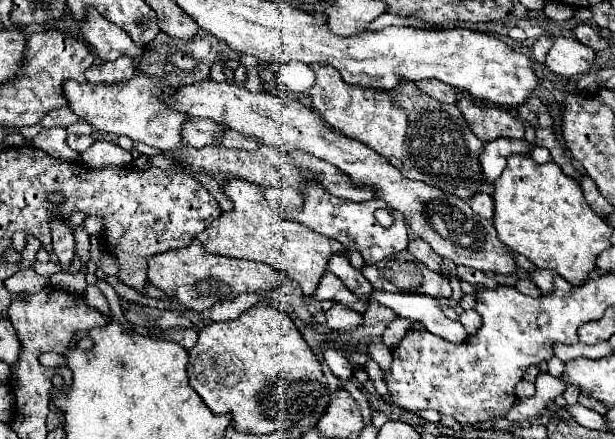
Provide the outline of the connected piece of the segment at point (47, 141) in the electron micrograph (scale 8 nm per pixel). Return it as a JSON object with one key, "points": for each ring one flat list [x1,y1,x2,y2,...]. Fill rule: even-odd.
{"points":[[53,127,53,129,43,129,39,135,33,137,33,145,39,147,41,151,49,153,55,159,69,161,69,163,83,163,81,153,69,149,65,141,65,129,63,127]]}

